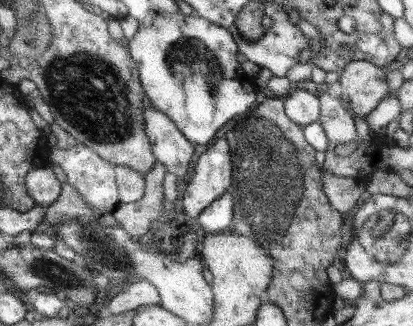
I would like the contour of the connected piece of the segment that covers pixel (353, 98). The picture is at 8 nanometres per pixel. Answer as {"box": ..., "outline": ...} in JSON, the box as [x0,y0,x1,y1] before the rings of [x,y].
{"box":[338,60,390,118],"outline":[[[366,60],[348,62],[338,83],[341,89],[339,99],[348,103],[350,111],[360,118],[370,113],[390,91],[382,67]]]}

